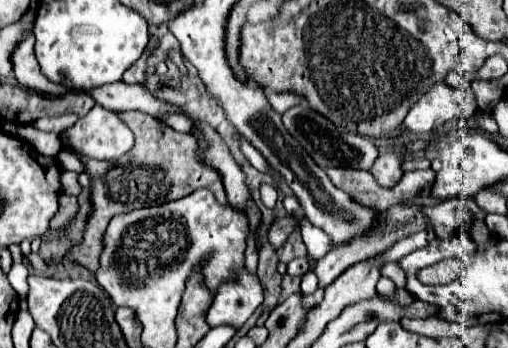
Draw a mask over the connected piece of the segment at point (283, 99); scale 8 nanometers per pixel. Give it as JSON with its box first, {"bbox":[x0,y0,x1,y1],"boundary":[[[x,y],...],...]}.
{"bbox":[267,92,301,114],"boundary":[[[269,92],[269,94],[267,94],[267,100],[269,100],[271,108],[273,108],[277,114],[283,114],[283,112],[289,110],[291,106],[297,106],[297,104],[301,102],[301,96],[297,96],[297,94],[287,94],[287,92],[283,92],[283,94]]]}

